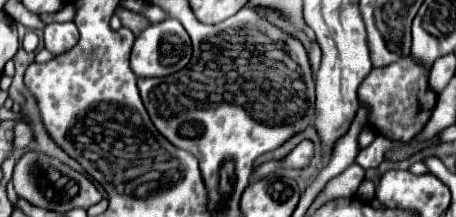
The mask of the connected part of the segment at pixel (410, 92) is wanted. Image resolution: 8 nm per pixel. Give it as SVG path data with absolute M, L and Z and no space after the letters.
M401 59L399 63L391 63L383 69L373 69L371 75L359 85L359 101L371 107L369 123L383 135L395 141L409 141L415 133L419 133L429 121L437 93L427 83L427 71L413 63L413 59Z

